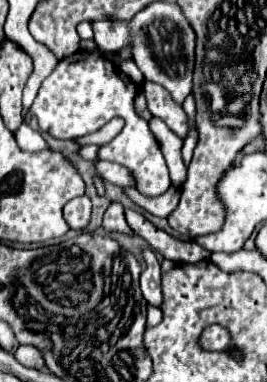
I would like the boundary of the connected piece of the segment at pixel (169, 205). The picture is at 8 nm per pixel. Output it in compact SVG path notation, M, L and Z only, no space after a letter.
M123 188L123 192L125 192L137 206L141 206L143 210L147 210L147 212L151 212L151 214L155 214L155 216L161 216L161 218L167 218L167 216L175 210L175 206L177 206L177 202L179 202L179 190L177 190L177 188L169 188L165 194L161 194L161 196L157 196L157 198L145 198L143 194L135 192L133 188Z

